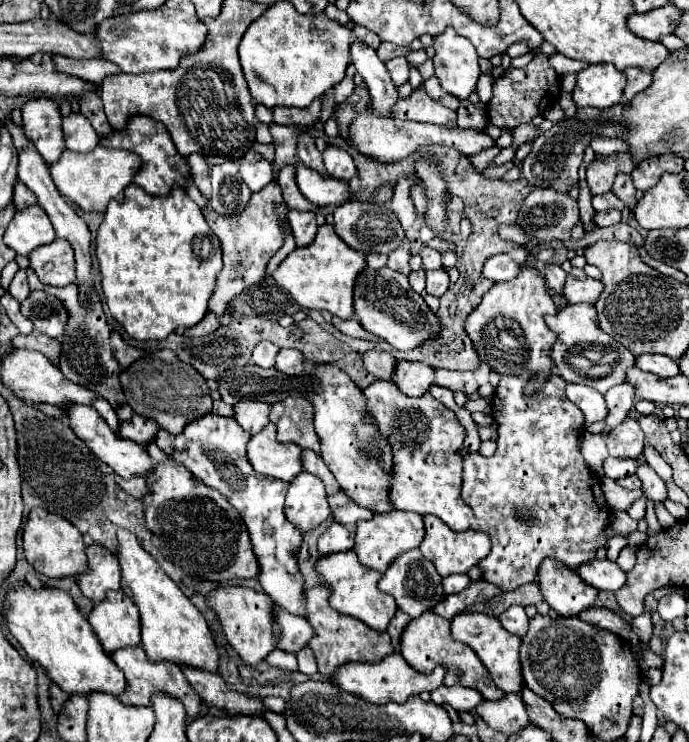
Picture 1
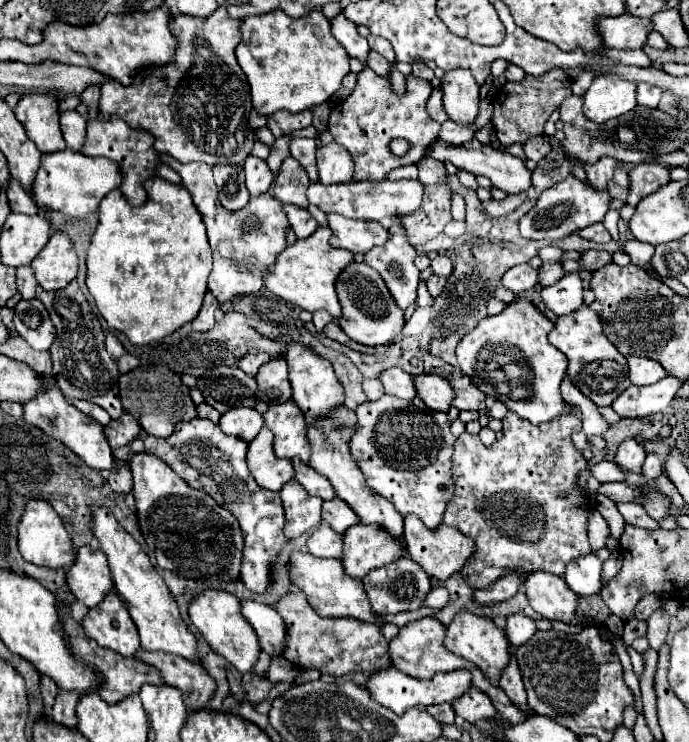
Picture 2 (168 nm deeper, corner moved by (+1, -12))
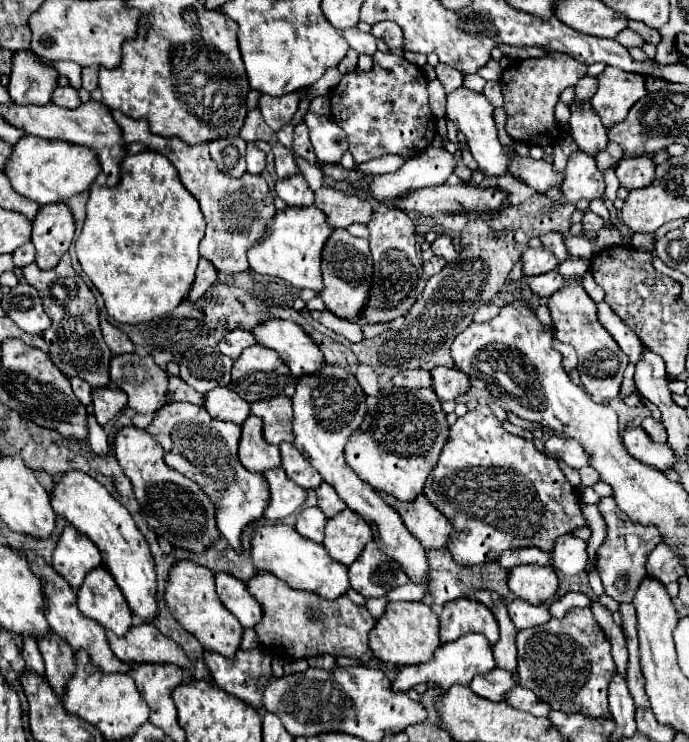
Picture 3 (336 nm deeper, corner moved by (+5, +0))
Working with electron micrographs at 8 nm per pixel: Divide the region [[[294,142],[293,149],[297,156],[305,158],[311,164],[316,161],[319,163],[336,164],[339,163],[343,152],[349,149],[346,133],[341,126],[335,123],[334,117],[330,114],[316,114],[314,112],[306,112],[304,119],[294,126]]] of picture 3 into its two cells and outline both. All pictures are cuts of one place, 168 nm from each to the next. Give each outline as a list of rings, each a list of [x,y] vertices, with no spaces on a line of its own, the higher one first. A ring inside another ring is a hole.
[[[308,110],[302,123],[308,127],[317,161],[327,164],[339,163],[343,152],[349,149],[349,144],[344,129],[335,123],[334,117]]]
[[[302,122],[296,124],[293,133],[293,152],[295,152],[297,156],[301,156],[301,158],[305,158],[305,160],[314,164],[317,159],[315,156],[315,150],[310,141],[309,130],[308,127],[306,127],[306,124],[303,124]]]

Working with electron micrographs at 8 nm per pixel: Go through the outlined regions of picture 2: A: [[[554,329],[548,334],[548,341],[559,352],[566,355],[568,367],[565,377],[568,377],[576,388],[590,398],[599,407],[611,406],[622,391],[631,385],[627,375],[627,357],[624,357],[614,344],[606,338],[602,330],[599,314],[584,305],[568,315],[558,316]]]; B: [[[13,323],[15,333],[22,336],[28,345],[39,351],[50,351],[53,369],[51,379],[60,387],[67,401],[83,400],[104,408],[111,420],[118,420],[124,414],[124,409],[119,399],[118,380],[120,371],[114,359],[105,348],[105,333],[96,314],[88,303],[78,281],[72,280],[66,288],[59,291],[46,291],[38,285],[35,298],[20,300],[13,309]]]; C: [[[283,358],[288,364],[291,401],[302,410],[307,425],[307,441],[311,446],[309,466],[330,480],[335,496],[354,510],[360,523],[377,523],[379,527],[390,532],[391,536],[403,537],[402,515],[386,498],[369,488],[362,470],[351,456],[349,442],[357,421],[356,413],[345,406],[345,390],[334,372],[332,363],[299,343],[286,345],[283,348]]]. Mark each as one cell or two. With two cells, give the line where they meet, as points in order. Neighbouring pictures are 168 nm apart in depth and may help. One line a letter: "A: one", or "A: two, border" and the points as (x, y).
A: one
B: two, border (35, 298), (43, 305), (53, 324), (55, 335), (49, 350)
C: two, border (344, 405), (340, 404), (334, 407), (326, 416), (319, 417), (307, 426)

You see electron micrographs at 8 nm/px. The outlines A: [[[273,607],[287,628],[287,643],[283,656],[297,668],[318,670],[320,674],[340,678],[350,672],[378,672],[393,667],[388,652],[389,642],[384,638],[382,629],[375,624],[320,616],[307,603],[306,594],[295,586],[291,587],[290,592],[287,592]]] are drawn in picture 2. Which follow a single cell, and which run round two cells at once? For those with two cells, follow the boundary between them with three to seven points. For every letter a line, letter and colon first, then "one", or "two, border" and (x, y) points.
A: one

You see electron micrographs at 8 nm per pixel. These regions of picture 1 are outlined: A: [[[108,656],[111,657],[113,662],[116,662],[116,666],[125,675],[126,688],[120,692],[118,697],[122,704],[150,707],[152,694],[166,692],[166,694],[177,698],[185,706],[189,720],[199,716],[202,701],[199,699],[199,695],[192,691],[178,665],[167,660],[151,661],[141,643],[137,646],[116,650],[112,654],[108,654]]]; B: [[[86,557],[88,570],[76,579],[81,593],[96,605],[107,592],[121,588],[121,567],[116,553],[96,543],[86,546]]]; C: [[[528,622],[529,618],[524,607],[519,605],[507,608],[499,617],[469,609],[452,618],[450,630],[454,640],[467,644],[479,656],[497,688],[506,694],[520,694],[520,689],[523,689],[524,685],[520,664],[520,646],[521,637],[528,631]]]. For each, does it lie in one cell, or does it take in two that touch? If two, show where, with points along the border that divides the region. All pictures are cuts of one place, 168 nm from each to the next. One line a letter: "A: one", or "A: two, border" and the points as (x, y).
A: one
B: one
C: two, border (498, 617), (497, 619), (510, 633), (520, 637)

